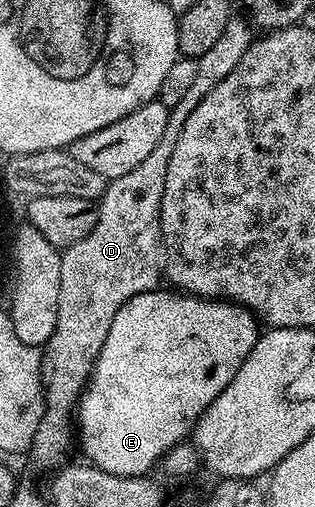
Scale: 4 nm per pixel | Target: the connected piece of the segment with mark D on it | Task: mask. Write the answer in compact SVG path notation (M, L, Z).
M233 17L230 21L226 21L226 30L218 36L218 41L214 41L213 47L207 53L202 53L202 57L196 60L198 70L196 70L194 81L190 85L189 91L182 97L182 101L178 101L178 105L174 105L169 110L166 130L162 132L162 141L158 141L157 147L150 152L150 157L144 158L135 169L130 169L130 173L122 173L122 177L111 180L105 186L104 195L98 201L98 221L94 225L94 229L90 229L90 233L86 233L86 237L82 237L82 241L71 243L69 247L63 248L60 256L62 289L58 289L58 325L54 325L54 333L50 333L47 343L42 348L42 362L40 364L40 373L44 380L44 406L46 410L42 421L38 425L38 433L34 433L34 441L32 442L30 452L30 458L40 467L52 467L51 469L56 469L69 462L68 450L74 447L74 435L70 430L74 423L74 412L80 402L80 396L84 394L84 389L92 377L92 371L98 361L98 353L102 353L102 345L106 345L106 335L110 333L110 324L114 321L114 313L118 313L118 309L122 309L122 305L126 305L126 301L130 301L147 291L155 291L161 286L162 244L160 241L160 206L162 205L162 189L166 185L166 165L170 165L170 153L174 153L174 144L178 142L178 133L182 133L182 125L186 125L186 117L190 117L190 113L194 113L194 109L198 109L198 101L202 101L202 97L206 97L206 93L210 93L210 89L214 89L214 85L218 85L218 81L222 81L222 77L229 75L234 70L234 65L238 65L238 61L242 61L242 53L246 53L246 49L251 45L253 38L254 27L247 18L241 17L240 19L240 17Z

